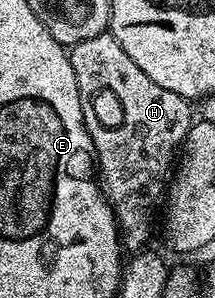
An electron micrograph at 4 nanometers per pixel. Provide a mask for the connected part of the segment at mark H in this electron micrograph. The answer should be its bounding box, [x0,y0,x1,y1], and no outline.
[69,31,192,251]

